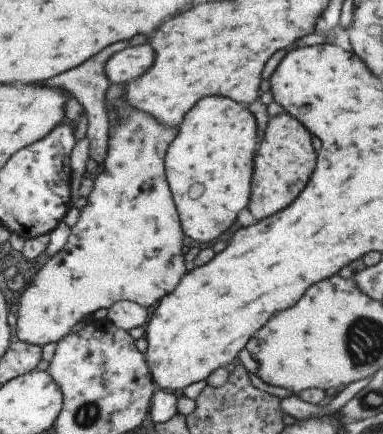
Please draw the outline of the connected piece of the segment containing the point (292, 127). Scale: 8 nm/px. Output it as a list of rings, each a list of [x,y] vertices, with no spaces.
[[[288,112],[270,119],[255,160],[253,195],[248,208],[254,219],[264,220],[288,208],[308,186],[313,172],[317,170],[317,154],[312,146],[312,135],[302,121]]]

